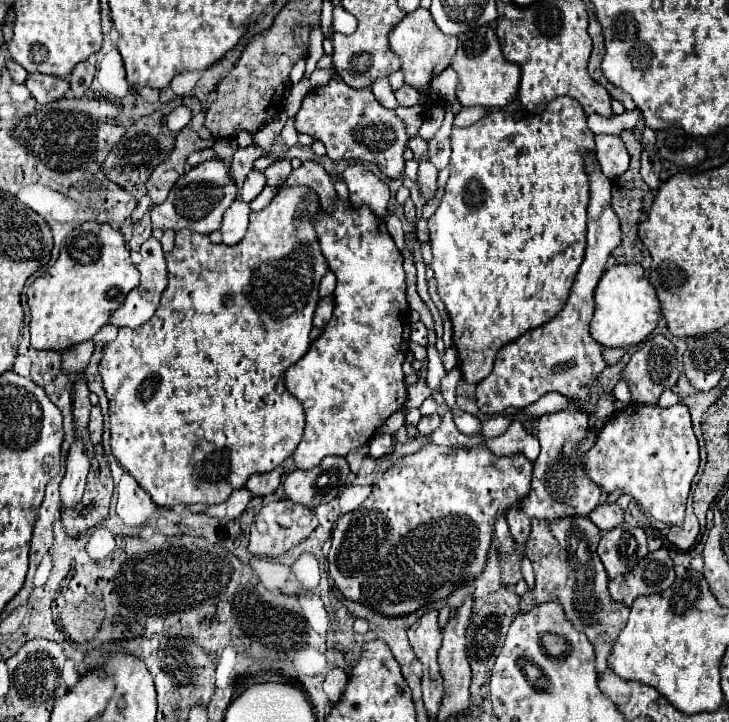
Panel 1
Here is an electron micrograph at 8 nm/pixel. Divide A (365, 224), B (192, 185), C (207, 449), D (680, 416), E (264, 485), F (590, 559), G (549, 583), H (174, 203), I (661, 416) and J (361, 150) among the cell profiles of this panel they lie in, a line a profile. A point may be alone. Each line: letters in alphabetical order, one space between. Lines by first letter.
A
B H
C
D I
E
F G
J

